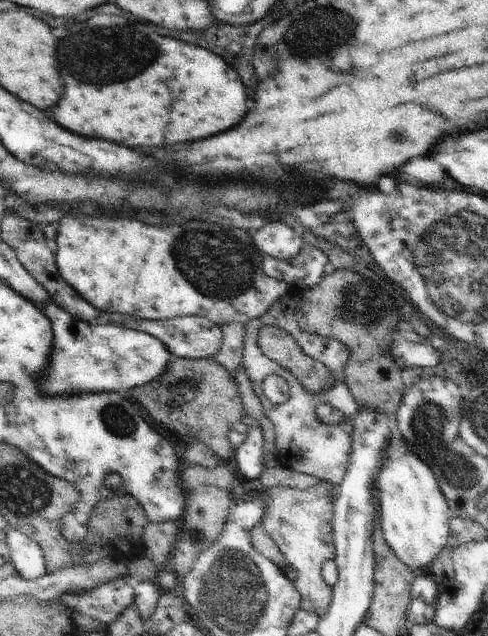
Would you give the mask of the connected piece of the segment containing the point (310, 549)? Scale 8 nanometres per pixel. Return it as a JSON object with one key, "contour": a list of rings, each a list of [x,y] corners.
{"contour":[[[325,480],[306,490],[273,486],[262,492],[265,511],[259,524],[273,538],[279,551],[285,556],[287,565],[297,572],[297,578],[292,584],[301,596],[300,608],[315,612],[320,618],[326,614],[332,602],[332,587],[322,578],[321,570],[326,561],[333,560],[336,556],[332,532],[334,493],[335,486]]]}

